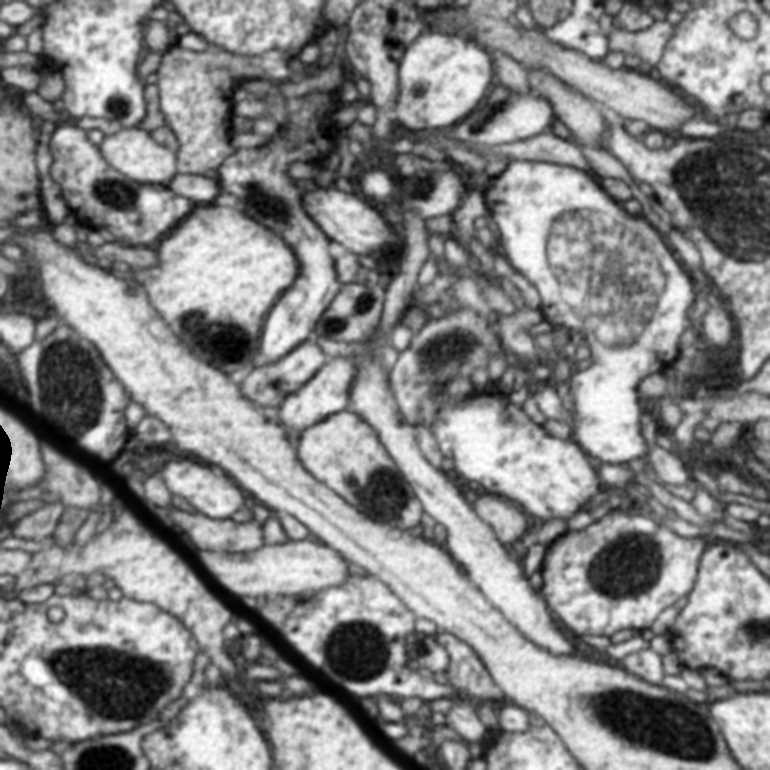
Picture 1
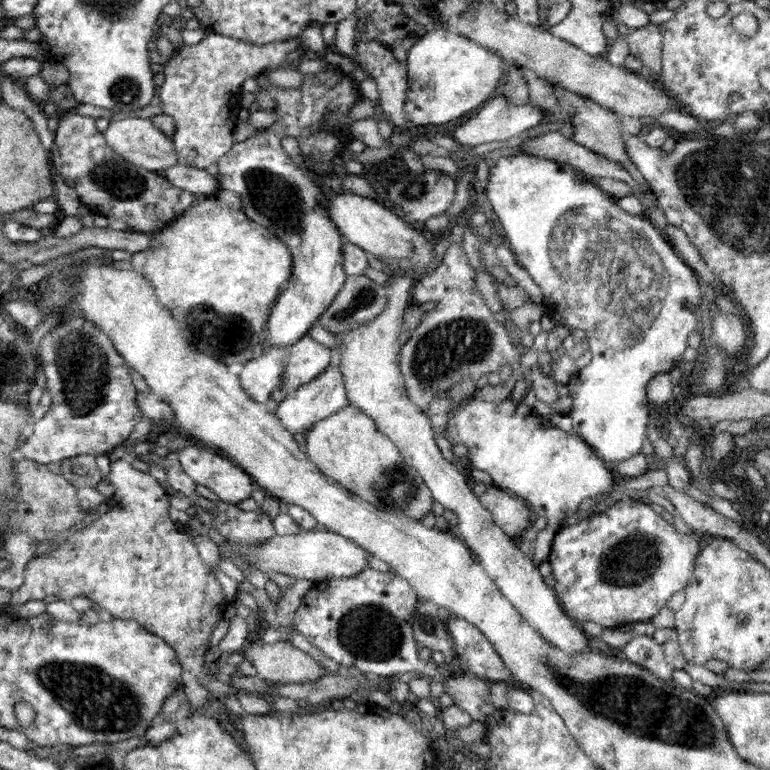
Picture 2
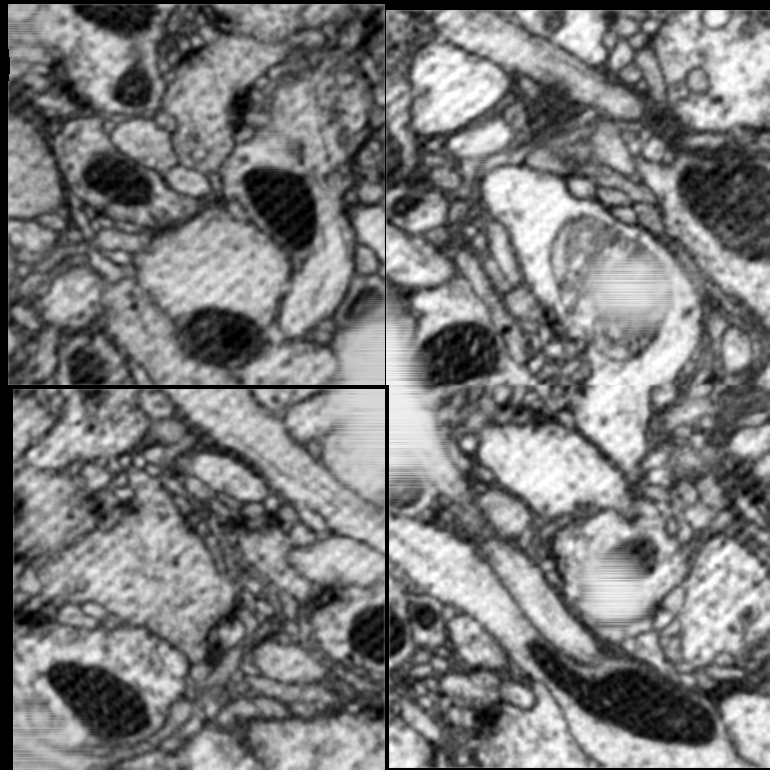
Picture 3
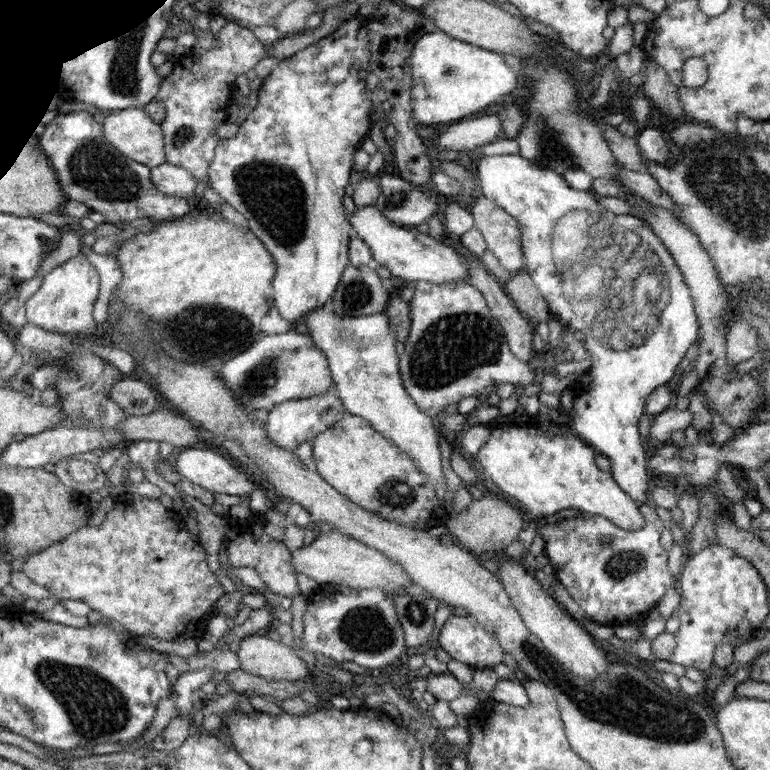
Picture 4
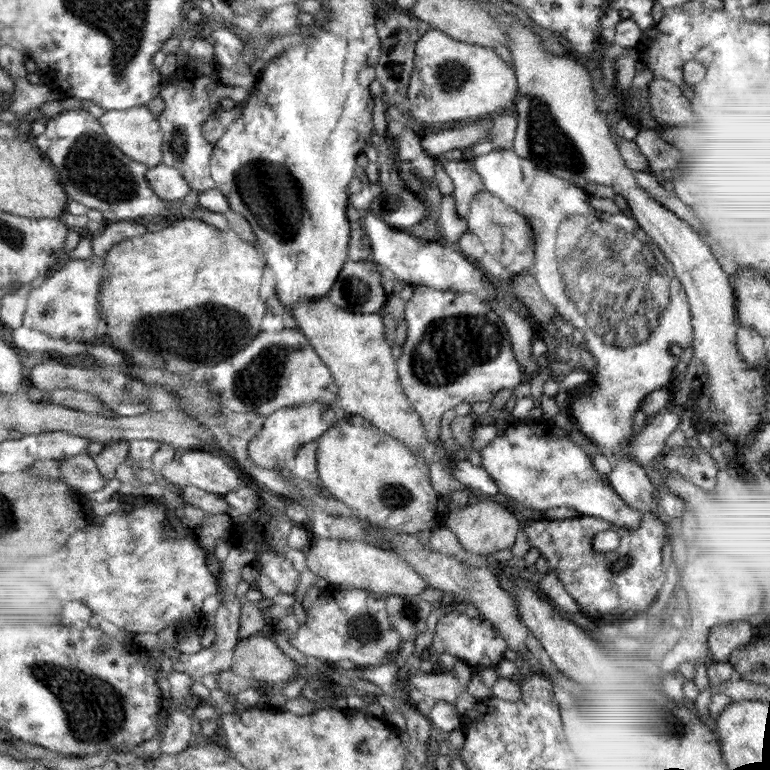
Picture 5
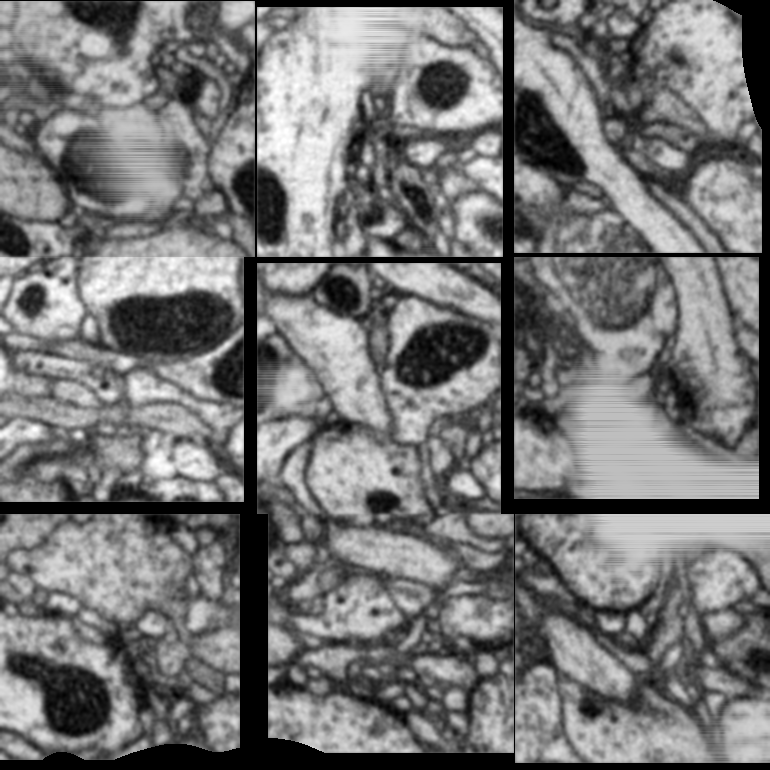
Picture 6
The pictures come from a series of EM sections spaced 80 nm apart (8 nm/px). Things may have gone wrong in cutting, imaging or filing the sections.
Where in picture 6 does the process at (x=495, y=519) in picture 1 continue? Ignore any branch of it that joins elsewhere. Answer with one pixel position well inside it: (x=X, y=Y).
(x=491, y=514)

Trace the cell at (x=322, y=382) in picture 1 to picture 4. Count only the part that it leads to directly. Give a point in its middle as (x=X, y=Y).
(x=288, y=425)

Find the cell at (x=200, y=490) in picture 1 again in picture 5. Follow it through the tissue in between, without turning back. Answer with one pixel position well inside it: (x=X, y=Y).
(x=208, y=472)

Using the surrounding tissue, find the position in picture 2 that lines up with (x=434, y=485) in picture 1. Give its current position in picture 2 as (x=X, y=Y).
(x=442, y=474)

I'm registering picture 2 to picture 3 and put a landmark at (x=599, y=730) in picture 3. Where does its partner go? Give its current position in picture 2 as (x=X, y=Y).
(x=596, y=732)

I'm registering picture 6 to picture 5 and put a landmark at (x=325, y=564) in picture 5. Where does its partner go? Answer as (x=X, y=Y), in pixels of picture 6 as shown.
(x=336, y=546)

